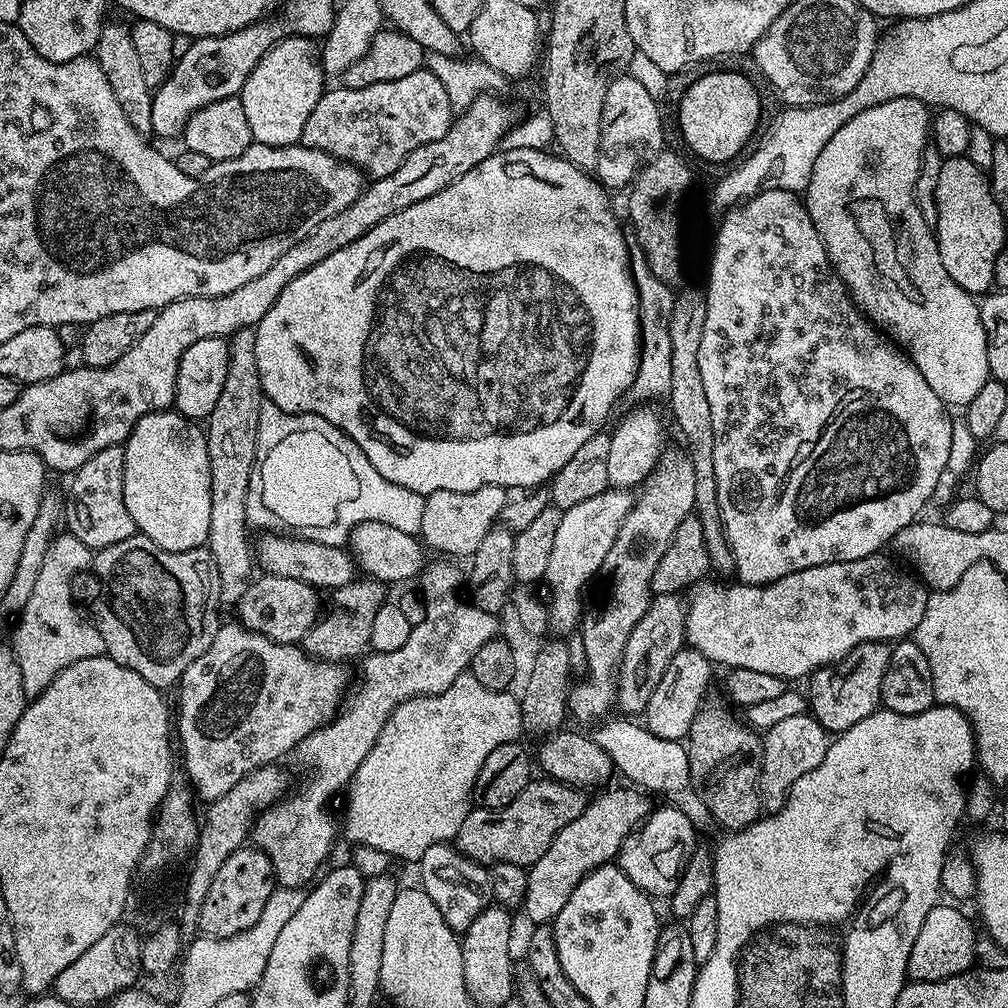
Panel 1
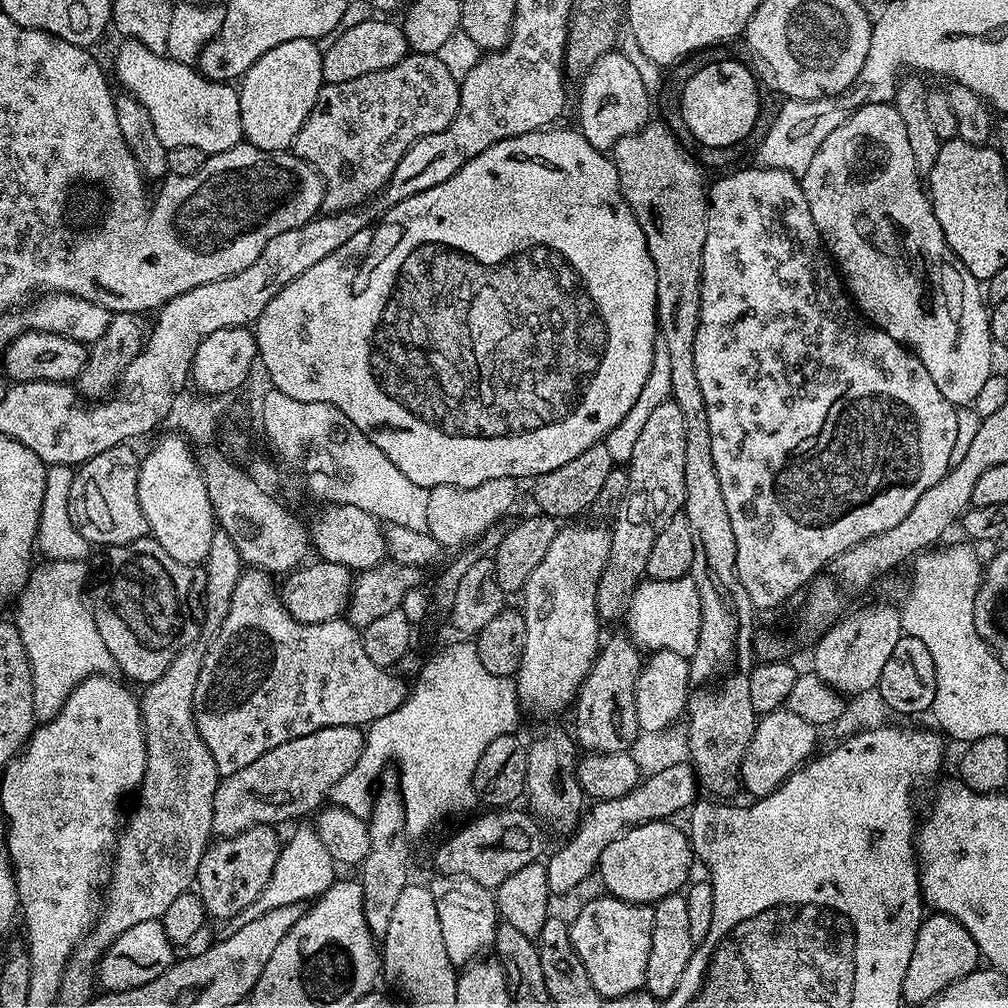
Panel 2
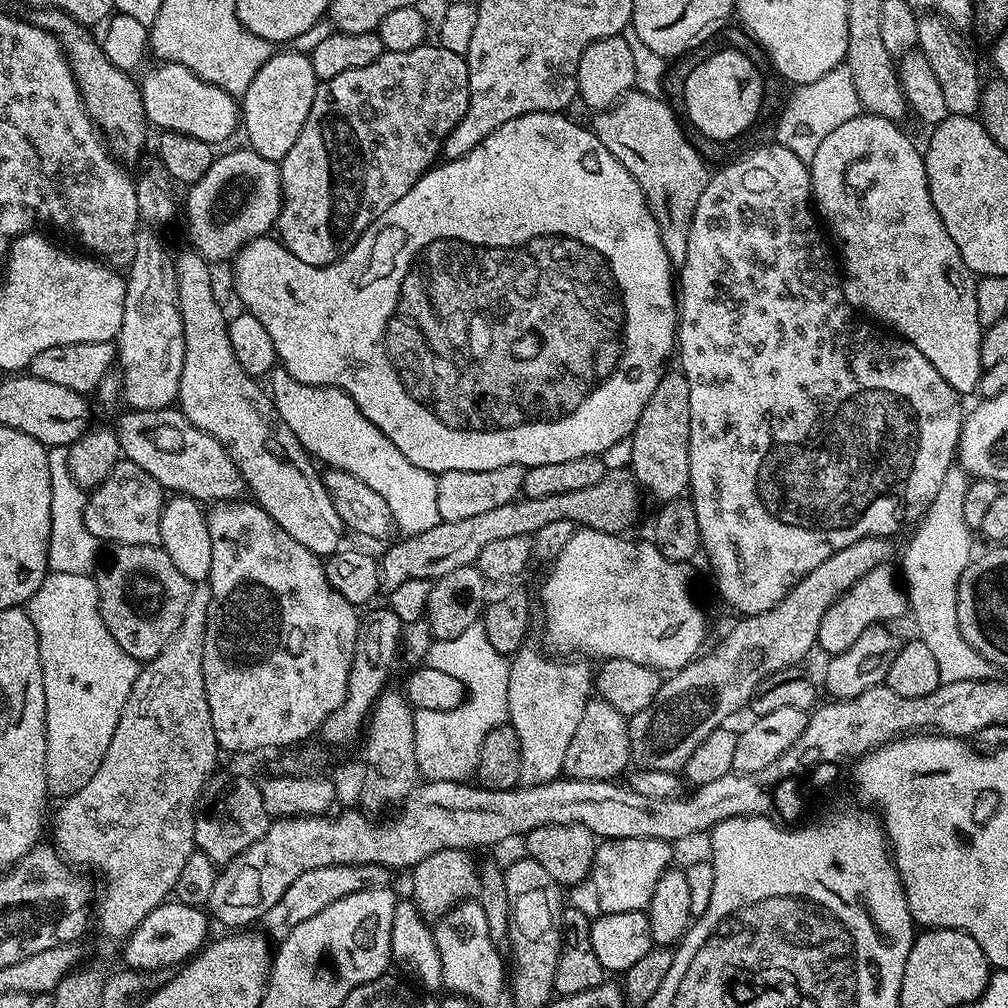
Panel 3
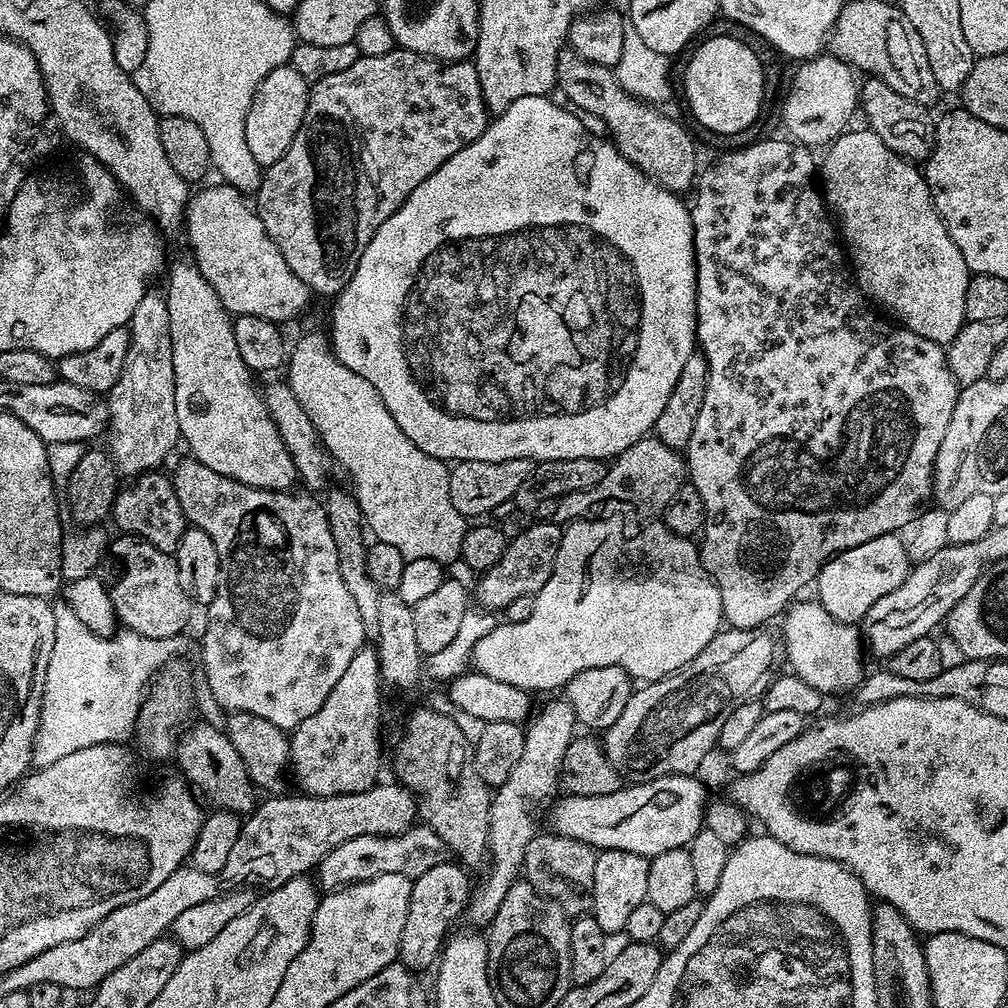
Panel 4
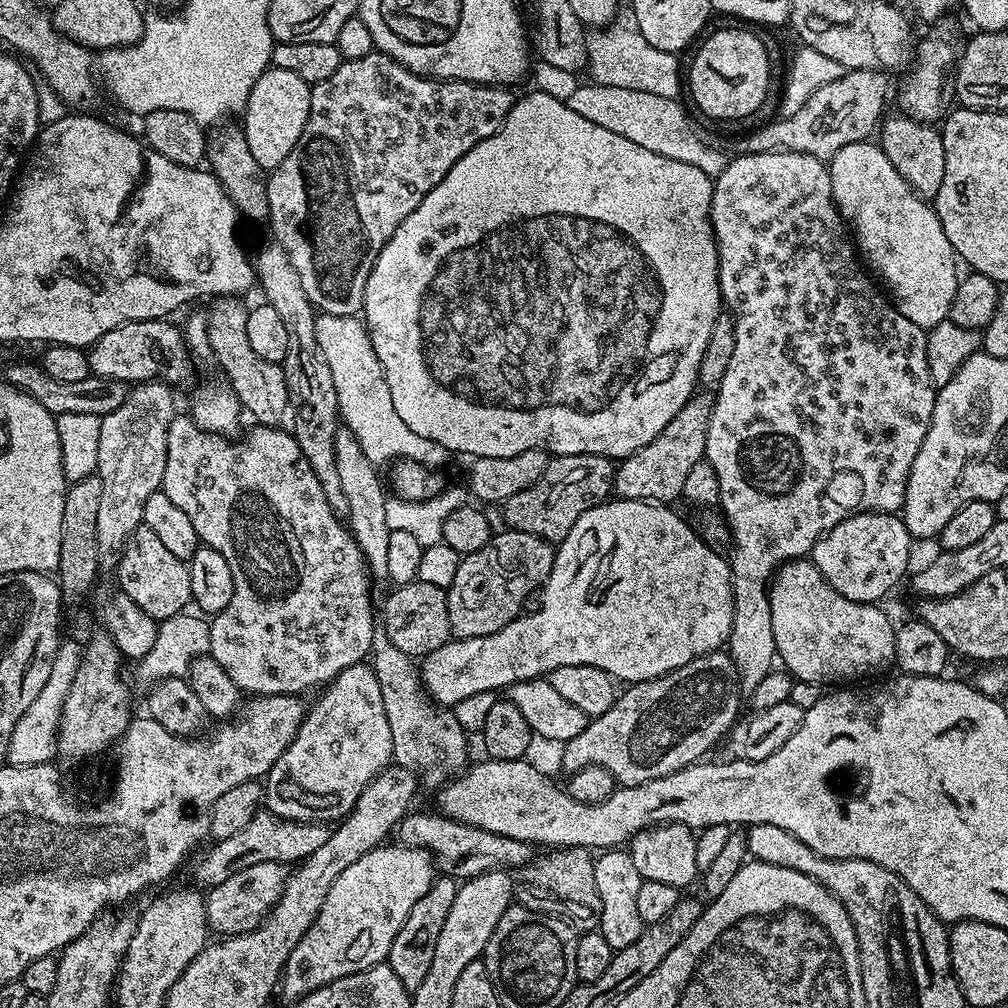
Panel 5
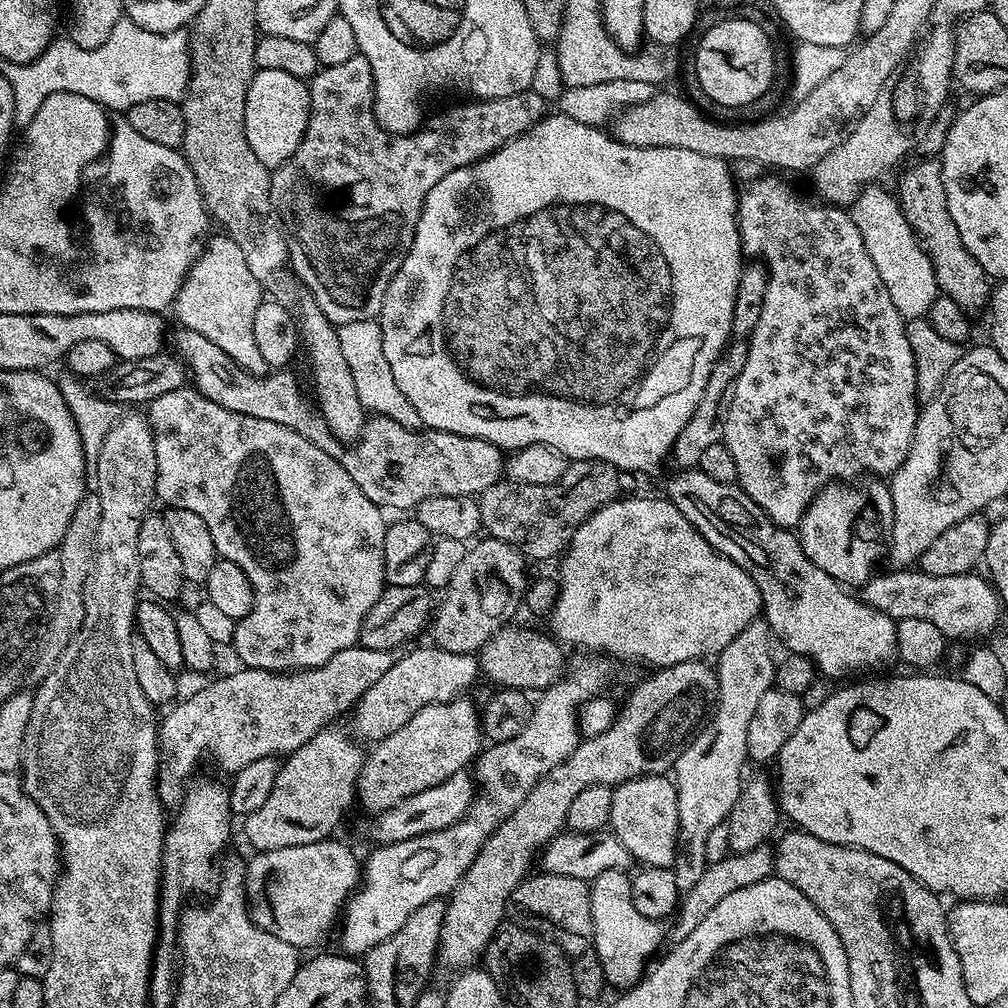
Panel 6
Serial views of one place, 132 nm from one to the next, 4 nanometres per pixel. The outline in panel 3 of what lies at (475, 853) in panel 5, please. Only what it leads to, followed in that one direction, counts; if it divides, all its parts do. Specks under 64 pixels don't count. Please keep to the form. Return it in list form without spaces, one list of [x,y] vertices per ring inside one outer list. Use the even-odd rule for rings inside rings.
[[[331,864],[318,866],[318,870],[306,870],[306,874],[298,874],[294,882],[290,882],[290,890],[270,906],[264,915],[262,928],[273,941],[279,942],[288,936],[306,918],[314,918],[314,914],[322,914],[326,906],[338,902],[338,898],[346,898],[346,894],[361,892],[366,886],[384,886],[389,883],[389,869],[383,864]]]

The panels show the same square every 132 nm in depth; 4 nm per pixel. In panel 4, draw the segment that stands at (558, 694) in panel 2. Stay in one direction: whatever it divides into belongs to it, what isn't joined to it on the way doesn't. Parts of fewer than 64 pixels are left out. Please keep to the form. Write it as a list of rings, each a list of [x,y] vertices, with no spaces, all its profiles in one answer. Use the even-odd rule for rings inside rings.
[[[564,698],[542,705],[540,713],[535,716],[536,713],[527,721],[522,755],[519,756],[514,771],[510,773],[510,778],[506,778],[506,782],[502,782],[500,788],[495,789],[492,797],[488,873],[477,888],[475,885],[471,889],[466,905],[466,920],[472,924],[491,925],[494,914],[498,914],[498,906],[502,906],[502,898],[506,898],[506,890],[510,890],[510,886],[521,879],[526,846],[530,846],[532,839],[538,835],[532,807],[536,800],[551,801],[557,795],[562,758],[566,758],[566,746],[570,746],[577,731],[575,728],[578,728],[574,710]]]

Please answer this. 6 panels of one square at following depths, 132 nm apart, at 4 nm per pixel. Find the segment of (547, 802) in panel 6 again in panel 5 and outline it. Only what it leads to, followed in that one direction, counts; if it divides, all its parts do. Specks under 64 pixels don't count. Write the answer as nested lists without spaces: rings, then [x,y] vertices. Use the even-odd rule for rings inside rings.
[[[724,650],[708,652],[665,676],[628,684],[625,689],[625,692],[623,689],[617,695],[606,714],[589,719],[586,730],[582,730],[578,738],[570,738],[563,745],[564,753],[560,756],[560,764],[565,768],[565,773],[598,766],[605,768],[620,786],[645,784],[654,778],[674,774],[703,761],[707,757],[704,755],[719,742],[720,735],[735,722],[736,715],[740,712],[740,676],[736,673],[736,663]]]

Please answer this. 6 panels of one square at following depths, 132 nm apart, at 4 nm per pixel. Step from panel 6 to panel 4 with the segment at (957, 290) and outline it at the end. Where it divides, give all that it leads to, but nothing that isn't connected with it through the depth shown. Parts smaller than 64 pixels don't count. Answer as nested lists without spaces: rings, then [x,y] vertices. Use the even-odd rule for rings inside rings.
[[[875,78],[865,81],[860,84],[859,107],[862,109],[862,116],[864,112],[868,119],[867,127],[870,131],[878,134],[878,138],[882,138],[882,142],[886,142],[886,146],[890,146],[890,150],[894,150],[894,154],[898,154],[903,160],[927,161],[936,141],[936,120],[928,113],[931,111],[918,102],[910,102],[910,98],[902,98],[902,94],[898,94],[898,90],[891,86],[886,86],[886,82]]]

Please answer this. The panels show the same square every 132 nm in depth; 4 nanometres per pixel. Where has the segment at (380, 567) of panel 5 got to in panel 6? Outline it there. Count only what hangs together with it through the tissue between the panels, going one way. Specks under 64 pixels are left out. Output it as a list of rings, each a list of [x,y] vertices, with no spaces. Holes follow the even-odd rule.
[[[310,294],[299,297],[298,312],[300,336],[303,347],[308,347],[308,362],[312,366],[312,384],[316,387],[314,403],[320,416],[326,418],[326,426],[330,426],[330,430],[343,444],[349,445],[360,439],[364,429],[366,409],[358,398],[358,389],[354,386],[350,366],[342,355],[342,346],[338,346],[337,325],[332,324],[330,318],[326,318],[326,314],[322,314],[318,302]]]

